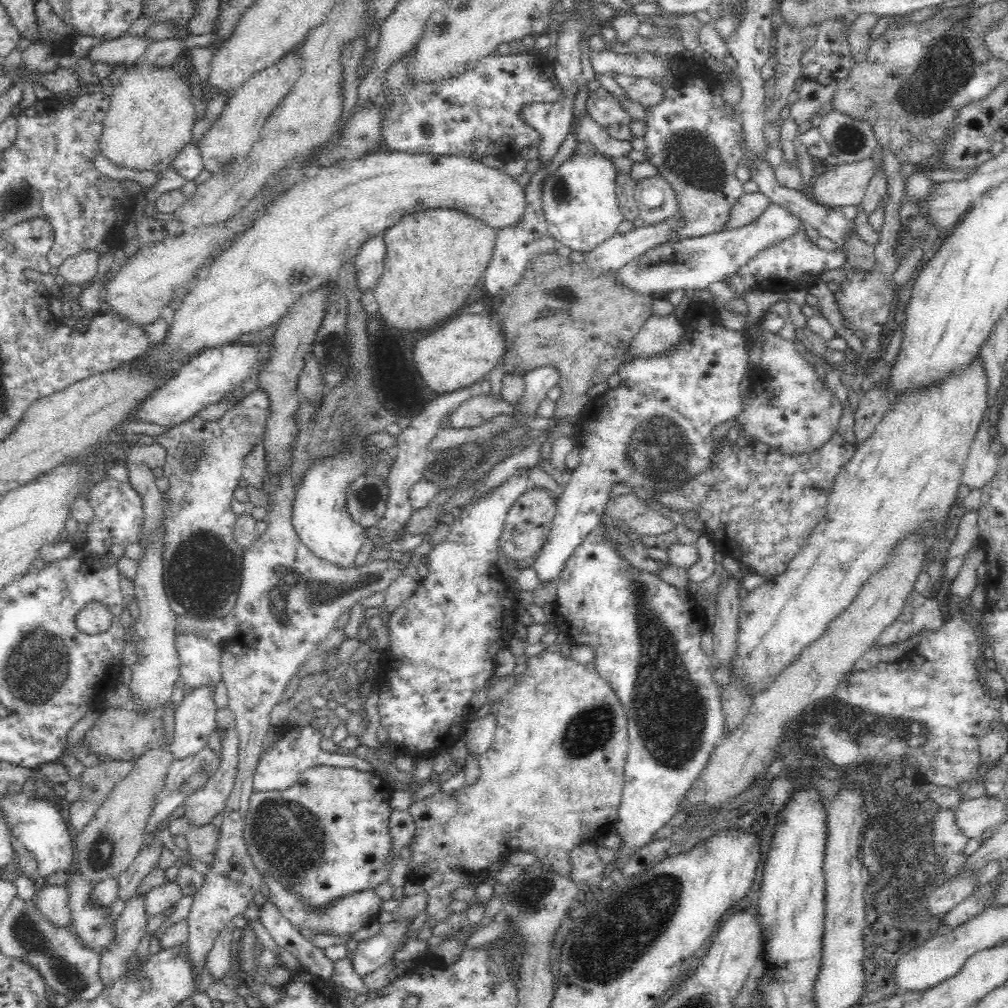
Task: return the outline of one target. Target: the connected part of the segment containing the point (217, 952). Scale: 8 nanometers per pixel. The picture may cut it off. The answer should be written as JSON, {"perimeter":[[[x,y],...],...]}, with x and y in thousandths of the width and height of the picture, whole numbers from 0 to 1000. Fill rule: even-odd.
{"perimeter":[[[231,918],[221,921],[213,931],[211,939],[208,941],[203,962],[210,967],[212,975],[218,975],[221,969],[225,969],[227,952],[230,947],[232,932],[230,931]]]}

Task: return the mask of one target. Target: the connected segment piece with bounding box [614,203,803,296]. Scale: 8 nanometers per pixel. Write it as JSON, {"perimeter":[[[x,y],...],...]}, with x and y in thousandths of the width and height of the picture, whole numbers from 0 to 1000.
{"perimeter":[[[762,202],[760,208],[744,220],[728,228],[712,229],[690,236],[662,239],[617,264],[611,269],[609,279],[633,292],[653,294],[666,288],[698,288],[705,280],[717,278],[738,264],[760,245],[776,240],[797,220],[786,213],[786,205]]]}

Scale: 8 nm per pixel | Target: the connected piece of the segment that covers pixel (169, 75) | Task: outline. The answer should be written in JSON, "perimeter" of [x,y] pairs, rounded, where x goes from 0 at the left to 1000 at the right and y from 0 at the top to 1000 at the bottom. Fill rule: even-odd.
{"perimeter":[[[135,62],[125,64],[124,67],[125,71],[119,77],[119,83],[113,86],[109,105],[104,115],[99,138],[101,154],[116,164],[139,169],[139,171],[141,169],[165,171],[169,168],[171,159],[178,148],[190,139],[189,129],[196,117],[196,113],[192,109],[191,84],[183,75],[174,71],[171,64],[156,67],[149,63]]]}

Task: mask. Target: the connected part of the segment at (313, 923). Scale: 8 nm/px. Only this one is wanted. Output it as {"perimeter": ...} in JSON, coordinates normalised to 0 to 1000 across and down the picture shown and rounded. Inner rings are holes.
{"perimeter":[[[258,867],[258,871],[266,878],[267,889],[270,890],[270,895],[273,895],[280,909],[286,911],[290,919],[305,933],[307,933],[309,927],[323,927],[332,930],[343,928],[344,933],[347,933],[358,921],[367,918],[374,912],[377,905],[378,891],[371,885],[371,882],[349,885],[349,887],[343,887],[339,891],[335,889],[331,895],[321,897],[319,901],[311,901],[287,877],[282,879],[275,871],[265,867]]]}

